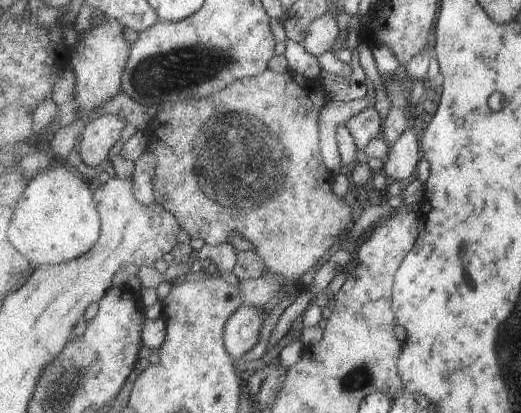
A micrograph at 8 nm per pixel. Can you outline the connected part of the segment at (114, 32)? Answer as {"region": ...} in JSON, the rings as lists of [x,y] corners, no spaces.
{"region":[[[111,19],[108,23],[101,23],[87,32],[82,40],[78,40],[70,65],[76,74],[76,100],[81,113],[79,117],[95,110],[121,90],[122,76],[132,49],[132,44],[128,44],[123,30],[125,25],[120,20]]]}

